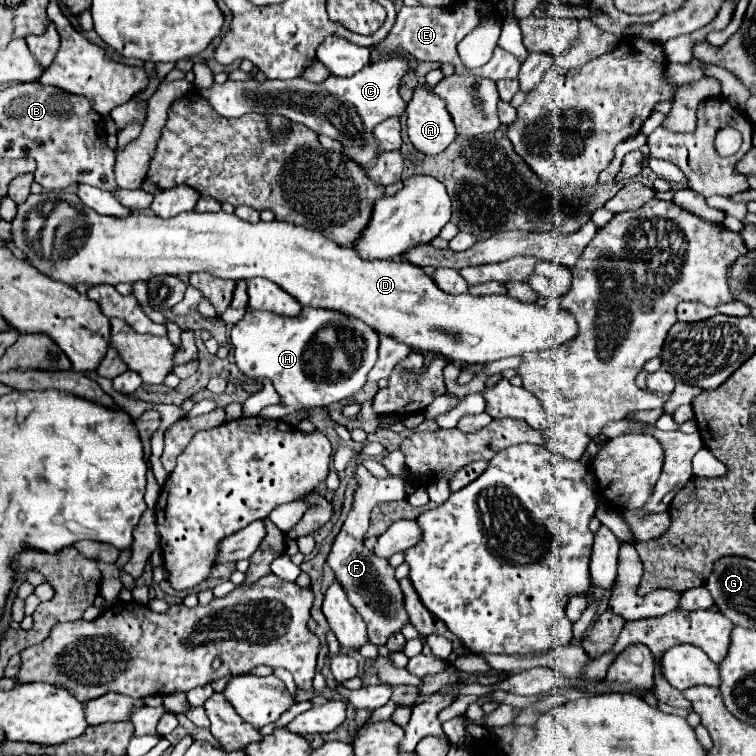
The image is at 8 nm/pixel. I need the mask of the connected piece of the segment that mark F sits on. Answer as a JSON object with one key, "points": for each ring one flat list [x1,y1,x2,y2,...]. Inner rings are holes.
{"points":[[352,512,348,514,340,534,336,536,332,550,326,558,326,564,332,568,334,580,342,586,350,604,358,610,358,614,368,624,368,636,374,646,386,644,392,634,400,632,410,622,404,610,404,596,394,576,394,568,388,564,386,558,374,556,374,552,364,546,362,534,360,538,352,536]]}

